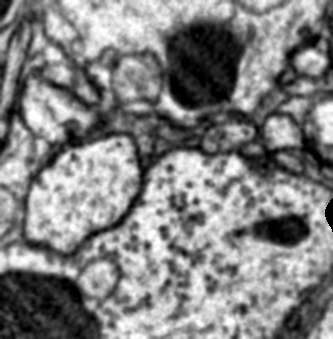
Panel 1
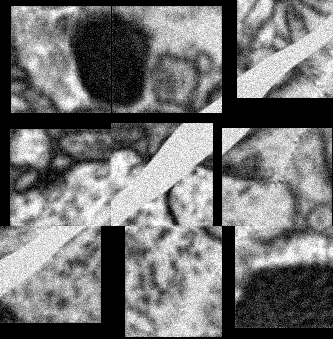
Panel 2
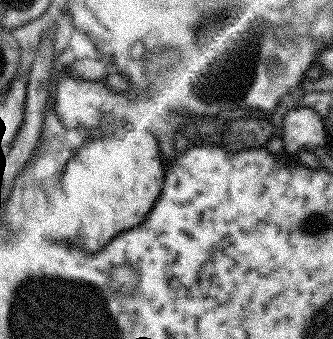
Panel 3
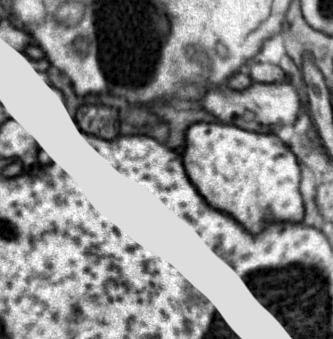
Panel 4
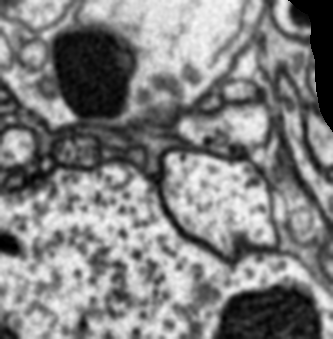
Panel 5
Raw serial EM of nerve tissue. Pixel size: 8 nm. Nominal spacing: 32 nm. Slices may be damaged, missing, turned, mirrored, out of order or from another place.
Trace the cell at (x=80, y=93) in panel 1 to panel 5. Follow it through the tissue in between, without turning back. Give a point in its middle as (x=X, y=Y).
(x=211, y=102)

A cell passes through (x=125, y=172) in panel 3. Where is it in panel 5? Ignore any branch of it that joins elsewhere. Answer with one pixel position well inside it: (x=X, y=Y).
(x=227, y=203)

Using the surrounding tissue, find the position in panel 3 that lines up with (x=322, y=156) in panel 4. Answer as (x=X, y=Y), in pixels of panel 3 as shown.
(x=39, y=160)

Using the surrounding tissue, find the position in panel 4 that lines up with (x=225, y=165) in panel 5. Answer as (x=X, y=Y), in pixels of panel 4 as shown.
(x=253, y=138)

